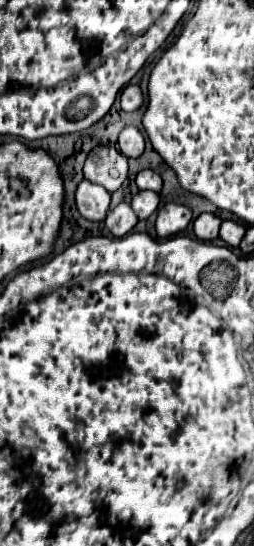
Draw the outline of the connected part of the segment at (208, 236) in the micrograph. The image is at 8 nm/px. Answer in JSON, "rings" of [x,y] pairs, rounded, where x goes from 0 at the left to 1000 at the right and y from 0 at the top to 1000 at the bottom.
{"rings":[[[799,390],[783,394],[768,405],[760,405],[760,423],[783,438],[799,441],[839,441],[854,438],[862,430],[862,412],[870,412],[870,401],[854,394],[831,394],[831,390]]]}

